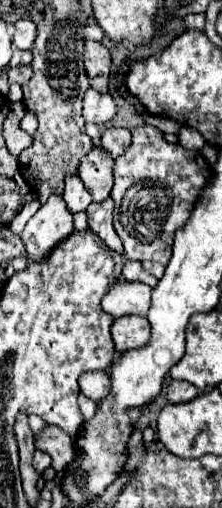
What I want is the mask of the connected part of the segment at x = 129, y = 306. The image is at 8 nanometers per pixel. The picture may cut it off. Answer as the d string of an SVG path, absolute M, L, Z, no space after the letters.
M117 281L113 289L105 293L105 297L101 299L101 305L105 313L111 313L115 319L123 315L133 315L133 313L139 313L141 317L145 317L151 307L151 287L143 283Z

